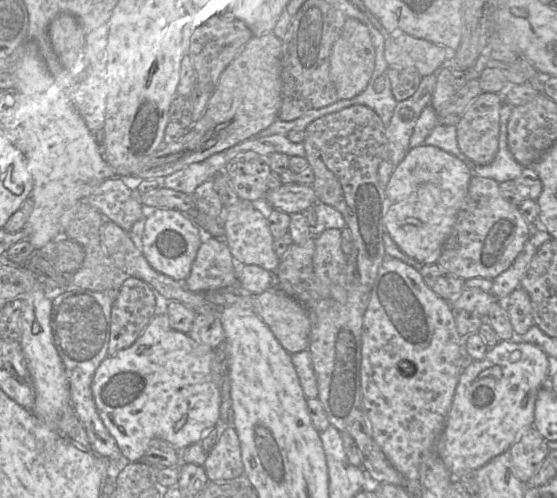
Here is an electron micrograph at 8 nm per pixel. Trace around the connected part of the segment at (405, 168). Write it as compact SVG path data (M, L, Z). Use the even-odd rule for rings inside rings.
M422 144L409 149L385 186L384 225L403 253L421 264L437 262L464 204L472 176L469 165L438 147Z

